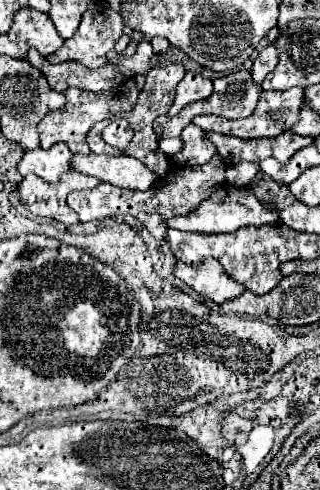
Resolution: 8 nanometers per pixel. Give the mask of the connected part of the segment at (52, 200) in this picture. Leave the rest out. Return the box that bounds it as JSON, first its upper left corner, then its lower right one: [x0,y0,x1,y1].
[18,170,100,224]

